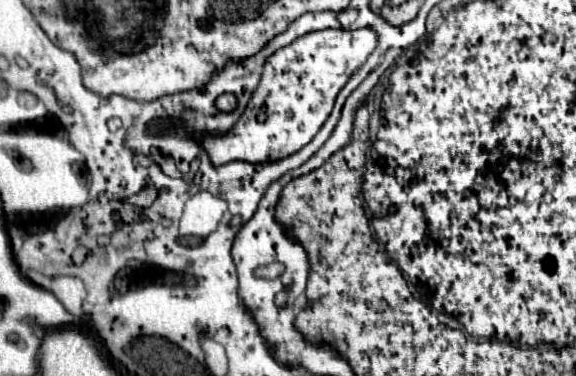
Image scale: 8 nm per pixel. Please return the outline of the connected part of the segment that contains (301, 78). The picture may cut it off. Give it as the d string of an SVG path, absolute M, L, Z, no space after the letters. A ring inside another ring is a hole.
M328 28L328 30L308 32L296 38L296 42L276 50L276 54L266 58L262 78L244 114L238 118L232 130L228 130L226 134L204 134L202 136L202 148L208 152L210 162L214 166L236 162L236 160L250 162L250 164L258 164L264 160L276 162L304 148L314 138L314 134L320 130L320 126L326 122L338 92L344 88L344 84L354 74L354 70L358 70L366 62L366 58L372 54L376 44L378 44L378 34L372 28L358 28L358 30ZM260 114L264 114L264 120L258 120Z

